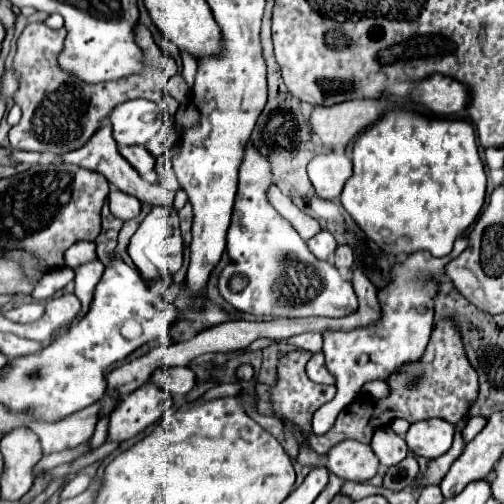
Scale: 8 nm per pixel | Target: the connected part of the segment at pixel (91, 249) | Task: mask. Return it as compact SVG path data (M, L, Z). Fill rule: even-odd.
M78 242L70 250L66 250L66 266L76 268L80 264L96 260L96 244L94 242Z

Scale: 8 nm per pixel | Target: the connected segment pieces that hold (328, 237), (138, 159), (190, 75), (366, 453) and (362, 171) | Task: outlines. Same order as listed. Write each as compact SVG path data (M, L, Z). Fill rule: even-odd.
M320 230L316 236L312 236L308 240L308 248L312 250L312 254L316 254L316 258L320 260L328 260L330 254L336 250L336 240L328 230Z
M118 146L118 150L142 176L156 166L156 158L144 146Z
M180 52L180 56L182 56L182 62L184 62L184 80L188 82L188 86L192 86L194 84L194 74L196 74L196 58L188 52L186 54Z
M342 440L328 450L324 466L342 480L366 482L378 472L378 458L368 444L360 444L358 440Z
M388 110L354 140L352 164L354 174L344 184L342 206L368 238L394 256L412 254L416 250L430 250L434 256L446 256L454 240L476 220L484 204L484 164L478 154L474 128L462 118L440 118L414 110Z

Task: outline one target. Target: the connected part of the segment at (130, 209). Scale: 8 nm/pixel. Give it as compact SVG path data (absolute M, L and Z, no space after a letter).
M112 190L108 194L108 206L110 206L110 212L120 220L130 220L140 212L140 200L120 190Z

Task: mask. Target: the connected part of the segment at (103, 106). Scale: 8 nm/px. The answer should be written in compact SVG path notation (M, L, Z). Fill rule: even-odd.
M42 22L28 24L24 28L24 32L20 34L20 38L18 38L18 50L16 50L12 68L14 68L16 76L18 76L18 90L14 92L14 102L22 108L22 120L8 132L10 144L16 150L54 152L54 154L72 152L76 148L82 148L102 128L106 116L114 110L114 106L118 106L118 104L122 104L126 100L132 100L132 98L146 98L146 100L152 100L152 102L160 102L162 96L164 96L164 88L160 88L156 78L154 78L156 64L154 64L152 54L144 54L144 60L150 66L150 70L144 72L142 78L140 76L132 76L132 78L124 78L120 82L104 82L100 86L86 86L82 82L76 82L76 78L72 78L72 76L64 74L64 72L58 72L56 58L58 58L60 50L64 48L64 38L66 38L66 30L64 28L52 30L46 24L42 24Z

